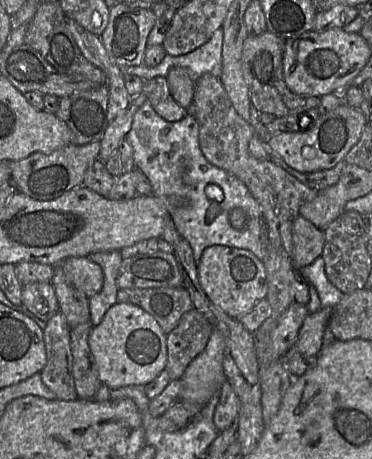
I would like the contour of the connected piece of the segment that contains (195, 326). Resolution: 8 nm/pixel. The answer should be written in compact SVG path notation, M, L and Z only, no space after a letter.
M192 309L184 313L178 325L167 334L167 363L166 371L171 380L179 380L188 365L205 349L213 326L198 310Z

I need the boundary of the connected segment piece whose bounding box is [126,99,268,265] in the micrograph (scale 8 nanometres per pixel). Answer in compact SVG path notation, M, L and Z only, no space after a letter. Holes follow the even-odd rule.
M147 99L142 106L136 109L132 127L126 138L134 151L135 167L143 172L150 181L152 195L157 197L180 197L186 201L186 205L171 210L171 218L178 233L189 242L197 265L203 251L212 245L246 249L263 261L268 251L268 237L261 207L241 180L214 166L205 158L200 149L199 125L194 115L187 114L177 122L166 121L157 114ZM210 184L217 185L222 189L224 198L221 202L213 203L207 197L206 187ZM235 208L245 211L249 218L247 226L242 230L233 228L229 221L229 214Z

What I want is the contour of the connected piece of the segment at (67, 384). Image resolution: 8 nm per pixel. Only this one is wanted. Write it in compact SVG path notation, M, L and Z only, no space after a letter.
M61 311L55 313L43 330L47 363L40 372L43 383L56 395L56 399L78 399L72 375L70 327Z

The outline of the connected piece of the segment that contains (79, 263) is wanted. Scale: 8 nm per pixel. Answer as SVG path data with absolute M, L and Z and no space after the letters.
M70 257L61 263L61 269L66 281L88 298L102 289L103 270L88 257Z

